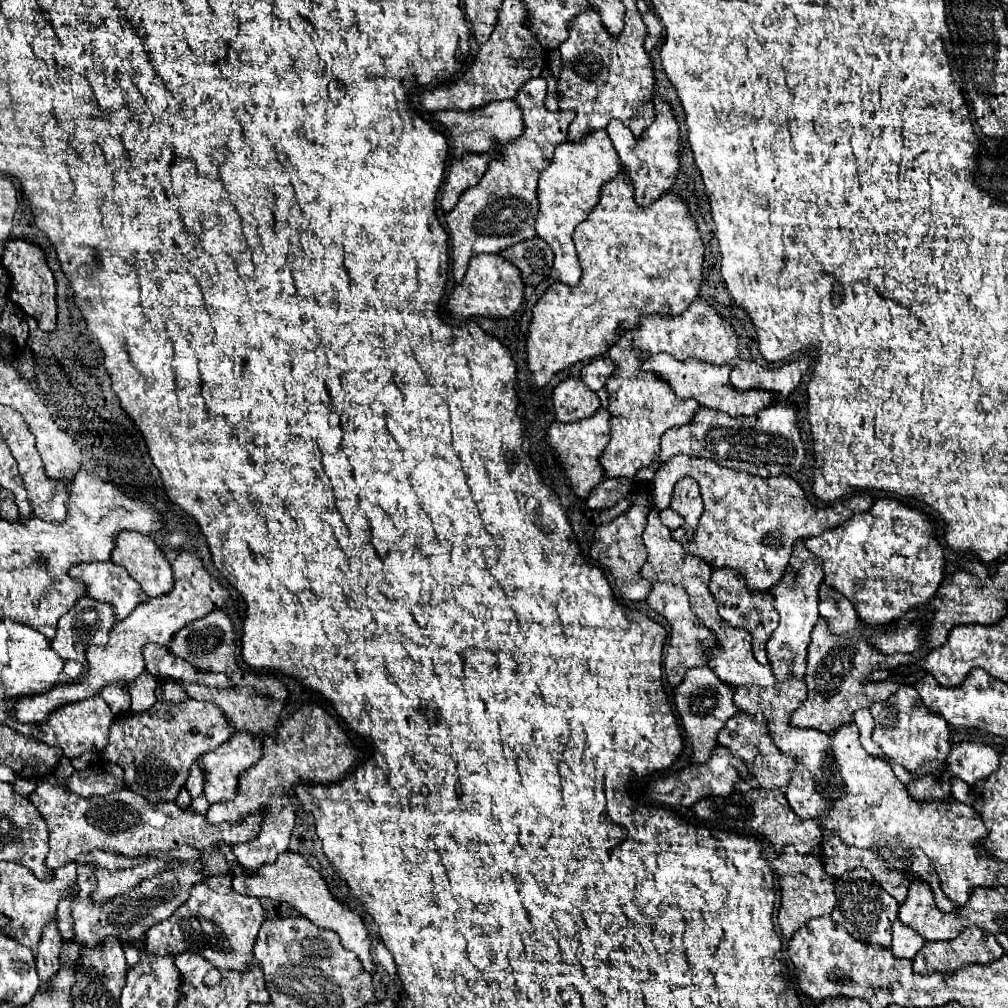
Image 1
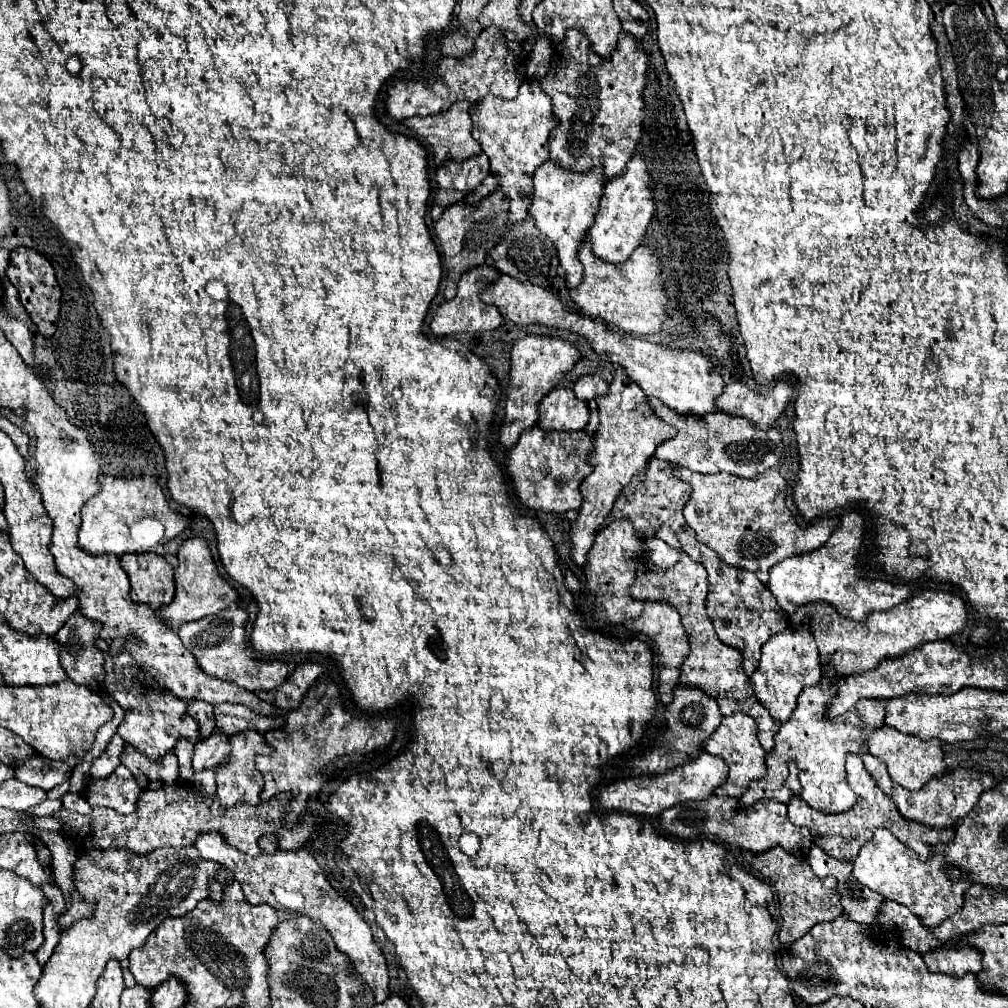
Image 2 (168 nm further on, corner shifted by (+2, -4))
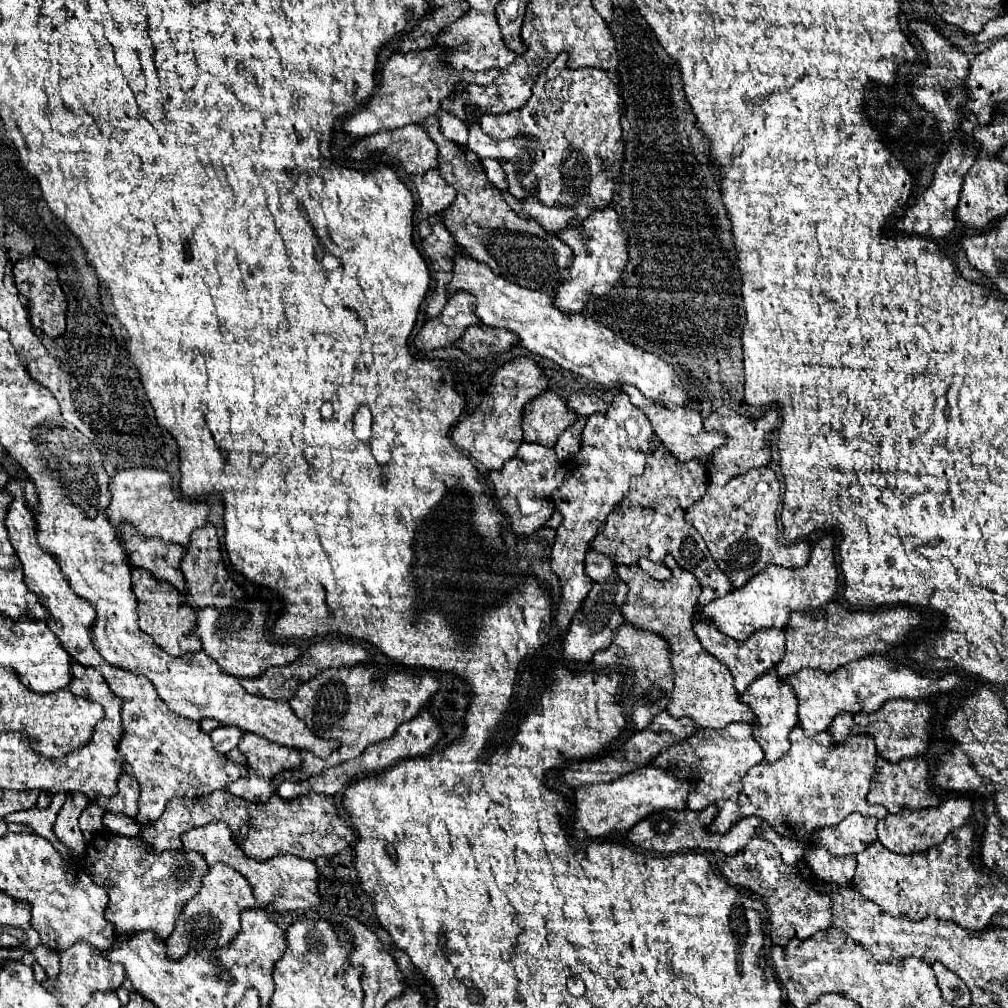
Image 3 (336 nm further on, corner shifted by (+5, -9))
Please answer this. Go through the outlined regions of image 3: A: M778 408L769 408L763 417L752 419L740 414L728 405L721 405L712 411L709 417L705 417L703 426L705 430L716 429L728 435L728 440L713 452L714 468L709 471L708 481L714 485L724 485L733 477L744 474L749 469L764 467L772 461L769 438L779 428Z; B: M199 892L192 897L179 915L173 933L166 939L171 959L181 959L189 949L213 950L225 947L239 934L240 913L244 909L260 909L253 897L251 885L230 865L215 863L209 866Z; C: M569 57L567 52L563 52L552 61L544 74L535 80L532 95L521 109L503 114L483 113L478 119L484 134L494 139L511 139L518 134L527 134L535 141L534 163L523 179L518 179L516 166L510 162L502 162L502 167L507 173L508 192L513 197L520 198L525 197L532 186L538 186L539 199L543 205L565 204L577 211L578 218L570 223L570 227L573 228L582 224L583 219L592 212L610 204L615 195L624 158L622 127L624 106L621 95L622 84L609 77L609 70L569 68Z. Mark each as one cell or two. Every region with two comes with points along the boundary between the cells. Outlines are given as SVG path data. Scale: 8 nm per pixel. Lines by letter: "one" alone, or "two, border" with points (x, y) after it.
A: one
B: one
C: one

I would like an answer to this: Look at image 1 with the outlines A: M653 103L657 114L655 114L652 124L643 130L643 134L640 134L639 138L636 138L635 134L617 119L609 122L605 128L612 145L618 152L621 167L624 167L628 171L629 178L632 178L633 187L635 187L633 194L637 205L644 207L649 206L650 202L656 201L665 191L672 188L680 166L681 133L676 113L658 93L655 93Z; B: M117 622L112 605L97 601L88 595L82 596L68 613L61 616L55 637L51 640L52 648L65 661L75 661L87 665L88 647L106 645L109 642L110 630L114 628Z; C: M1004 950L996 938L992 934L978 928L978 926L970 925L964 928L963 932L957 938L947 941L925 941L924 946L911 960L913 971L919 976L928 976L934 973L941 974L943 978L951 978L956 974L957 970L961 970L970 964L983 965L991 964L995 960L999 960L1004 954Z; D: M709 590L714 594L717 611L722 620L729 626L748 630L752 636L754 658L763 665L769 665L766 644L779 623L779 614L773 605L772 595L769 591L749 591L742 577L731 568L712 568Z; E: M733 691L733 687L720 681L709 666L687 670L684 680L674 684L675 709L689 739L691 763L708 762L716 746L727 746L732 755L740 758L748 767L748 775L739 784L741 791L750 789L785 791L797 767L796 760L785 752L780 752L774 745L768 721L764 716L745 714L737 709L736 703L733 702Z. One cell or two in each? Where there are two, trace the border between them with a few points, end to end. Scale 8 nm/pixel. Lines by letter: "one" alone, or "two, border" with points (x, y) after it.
A: one
B: one
C: one
D: one
E: two, border (740, 712), (733, 715), (721, 728), (716, 739), (718, 744)

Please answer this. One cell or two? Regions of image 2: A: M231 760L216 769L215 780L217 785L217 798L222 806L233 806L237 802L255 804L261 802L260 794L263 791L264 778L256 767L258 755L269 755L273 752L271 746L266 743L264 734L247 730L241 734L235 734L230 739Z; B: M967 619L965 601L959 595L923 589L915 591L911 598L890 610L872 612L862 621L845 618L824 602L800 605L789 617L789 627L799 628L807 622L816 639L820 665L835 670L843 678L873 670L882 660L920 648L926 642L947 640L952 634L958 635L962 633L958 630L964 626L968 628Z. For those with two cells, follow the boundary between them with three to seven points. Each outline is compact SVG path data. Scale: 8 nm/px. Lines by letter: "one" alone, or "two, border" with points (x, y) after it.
A: one
B: one

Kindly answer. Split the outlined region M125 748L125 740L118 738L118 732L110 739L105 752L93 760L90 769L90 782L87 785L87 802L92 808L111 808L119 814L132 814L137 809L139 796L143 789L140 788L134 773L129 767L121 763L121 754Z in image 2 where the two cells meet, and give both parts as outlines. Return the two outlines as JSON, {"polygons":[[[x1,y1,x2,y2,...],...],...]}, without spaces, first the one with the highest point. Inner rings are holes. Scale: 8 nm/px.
{"polygons":[[[118,732,110,739,105,752,93,760,90,769,90,781,103,779,110,776,116,767,121,764,121,754,125,748,125,740,118,738]],[[120,764,102,780,90,781,87,785,87,802,92,808,111,808,119,814,132,814,137,809,140,788,129,767]]]}

